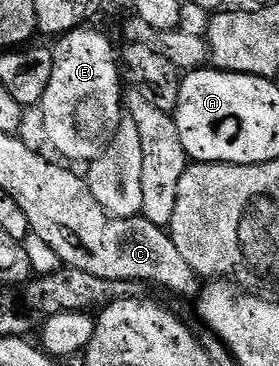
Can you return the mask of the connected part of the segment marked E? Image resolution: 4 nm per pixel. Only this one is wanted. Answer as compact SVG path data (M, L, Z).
M79 27L63 34L54 45L54 75L50 75L50 87L46 87L46 95L40 100L39 112L44 112L44 137L61 153L63 160L68 163L76 163L72 161L84 161L83 163L91 163L94 159L98 159L98 155L102 155L102 151L110 143L110 139L118 131L121 121L126 117L126 91L124 87L120 87L120 77L122 81L122 65L118 60L118 49L112 46L112 41L104 33L99 33L96 29L88 29L92 27Z

